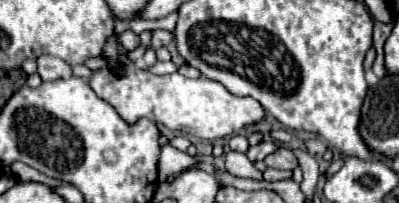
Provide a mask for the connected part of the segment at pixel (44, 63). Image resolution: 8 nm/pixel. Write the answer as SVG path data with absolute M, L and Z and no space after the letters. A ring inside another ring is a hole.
M41 55L37 59L37 65L39 65L39 75L43 81L55 81L55 79L67 79L73 75L71 67L57 59L57 57L51 57L51 55Z

